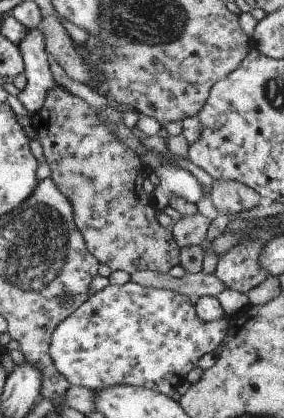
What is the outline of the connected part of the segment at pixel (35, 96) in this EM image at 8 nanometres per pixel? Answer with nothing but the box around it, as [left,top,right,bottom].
[16,29,57,115]

